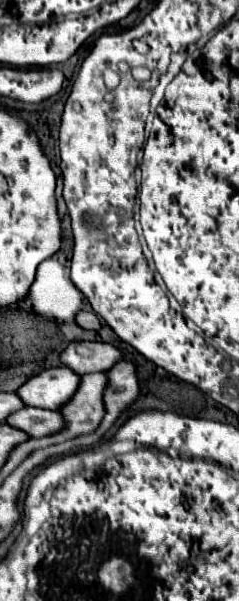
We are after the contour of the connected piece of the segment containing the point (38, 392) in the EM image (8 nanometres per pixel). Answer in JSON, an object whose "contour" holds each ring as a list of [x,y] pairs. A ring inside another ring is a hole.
{"contour":[[[49,368],[23,384],[17,394],[27,398],[27,406],[61,410],[79,390],[81,376],[71,368]]]}

